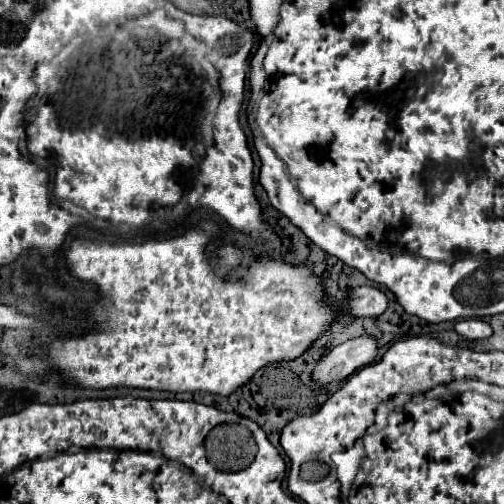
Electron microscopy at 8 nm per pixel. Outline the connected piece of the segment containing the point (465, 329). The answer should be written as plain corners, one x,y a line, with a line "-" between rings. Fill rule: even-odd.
463,319
463,321
457,321
455,323
455,331
465,337
465,339
485,339
489,337
493,331
491,327
481,321
481,319

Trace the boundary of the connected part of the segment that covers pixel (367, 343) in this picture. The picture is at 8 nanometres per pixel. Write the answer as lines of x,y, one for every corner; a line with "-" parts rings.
357,337
333,347
315,367
311,379
317,385
345,381
359,367
369,365
377,355
377,341
373,337

